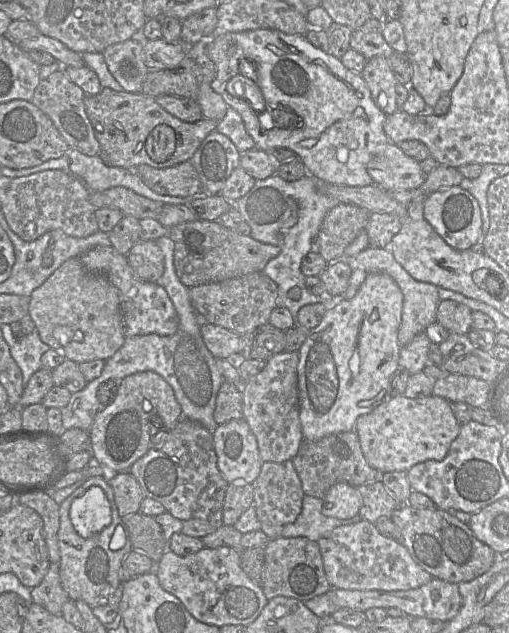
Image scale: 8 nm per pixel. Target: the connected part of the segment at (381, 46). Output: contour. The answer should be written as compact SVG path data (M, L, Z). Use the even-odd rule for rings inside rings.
M370 18L361 27L352 31L350 38L350 48L354 49L367 60L383 56L389 58L394 50L383 37L384 21Z

